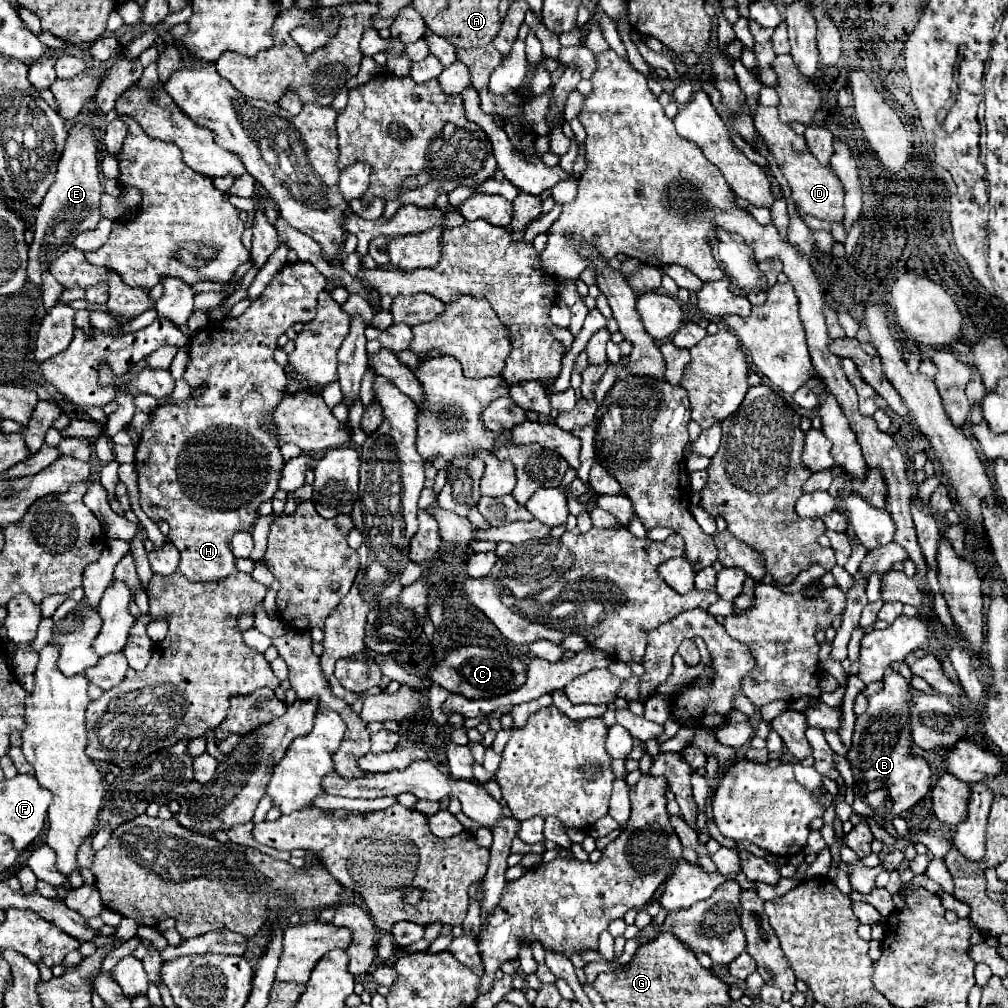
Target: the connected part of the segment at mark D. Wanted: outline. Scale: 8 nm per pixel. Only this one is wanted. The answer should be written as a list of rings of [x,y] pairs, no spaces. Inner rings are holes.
[[[758,104],[756,114],[752,116],[756,124],[756,132],[764,138],[770,154],[774,156],[780,172],[788,180],[790,186],[790,196],[798,208],[800,214],[812,214],[820,220],[842,220],[844,216],[844,188],[840,180],[834,176],[834,172],[828,166],[822,166],[808,150],[806,140],[798,136],[790,126],[782,124],[778,118],[778,108],[776,106],[762,106]]]

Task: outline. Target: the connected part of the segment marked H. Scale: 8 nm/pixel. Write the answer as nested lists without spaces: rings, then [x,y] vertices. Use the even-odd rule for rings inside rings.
[[[298,260],[294,264],[294,272],[288,272],[292,268],[284,268],[280,270],[278,274],[274,274],[272,282],[266,286],[266,290],[250,304],[250,308],[238,316],[238,318],[224,318],[224,320],[214,320],[210,324],[216,324],[216,326],[206,326],[202,328],[190,342],[190,362],[188,362],[188,368],[186,368],[186,374],[184,374],[184,380],[194,388],[198,388],[202,382],[206,382],[206,392],[202,394],[202,398],[194,398],[194,394],[190,396],[190,400],[184,400],[180,404],[168,404],[168,406],[158,406],[154,412],[152,412],[152,422],[144,428],[142,436],[140,436],[140,442],[136,446],[136,474],[138,474],[138,484],[140,484],[140,504],[142,504],[142,510],[146,512],[146,516],[154,522],[158,520],[166,520],[170,524],[170,534],[168,538],[172,540],[172,544],[180,550],[180,572],[192,580],[192,582],[220,582],[232,574],[236,574],[236,558],[234,554],[230,552],[230,540],[236,532],[240,530],[250,530],[258,518],[258,506],[266,500],[270,500],[274,496],[274,492],[278,490],[278,482],[280,482],[280,472],[284,468],[284,458],[280,454],[280,448],[278,444],[268,436],[266,432],[266,414],[272,412],[276,408],[276,404],[280,402],[280,398],[284,396],[284,390],[286,390],[286,374],[284,374],[284,368],[280,364],[276,364],[274,360],[274,350],[276,350],[276,338],[280,334],[284,334],[288,328],[292,328],[294,324],[302,322],[306,324],[308,320],[312,320],[316,316],[316,298],[318,298],[318,292],[324,290],[326,286],[326,278],[308,262],[302,262]]]

